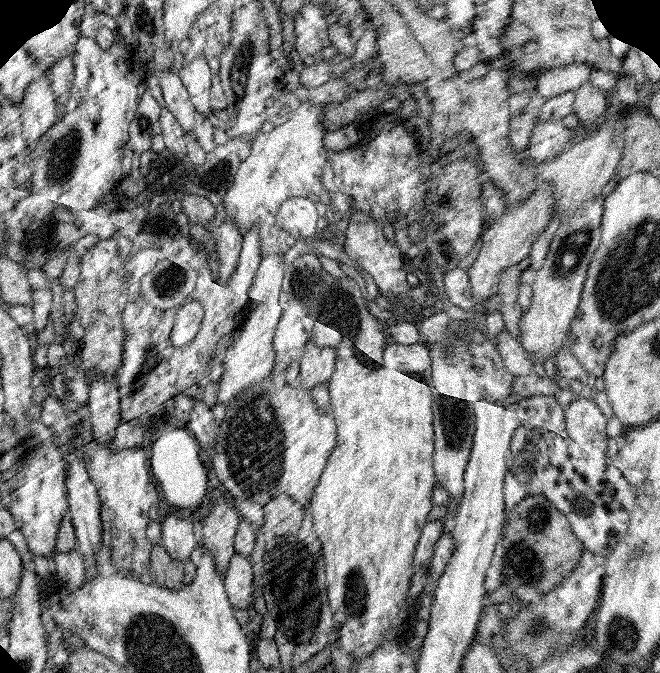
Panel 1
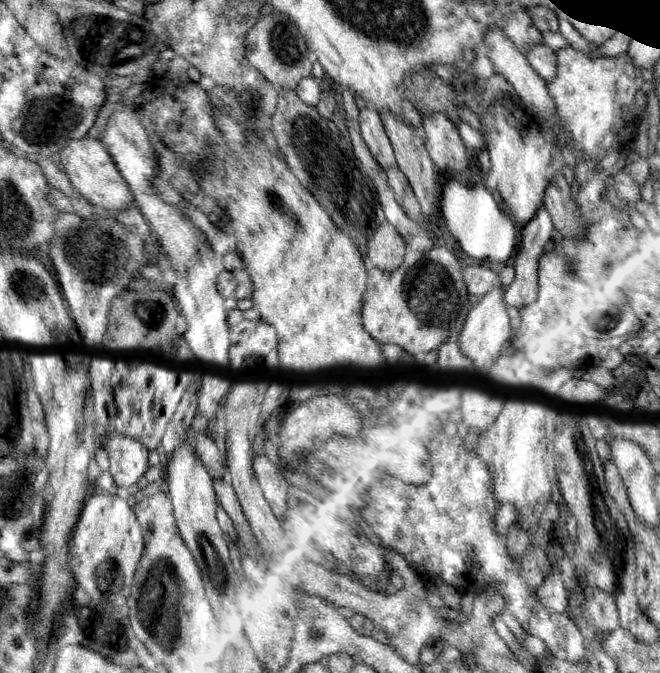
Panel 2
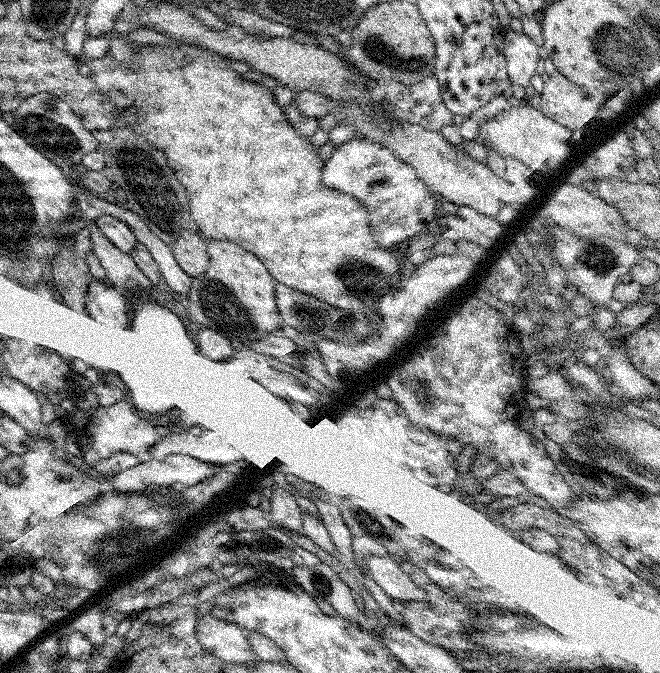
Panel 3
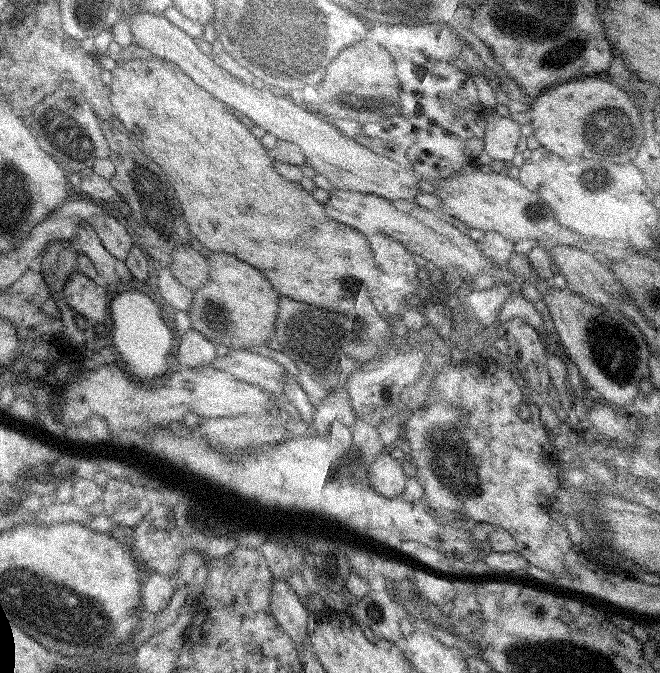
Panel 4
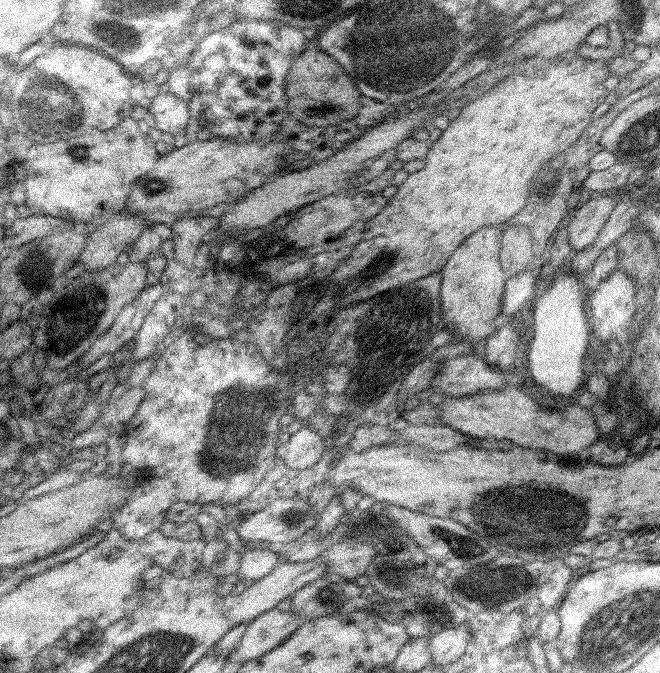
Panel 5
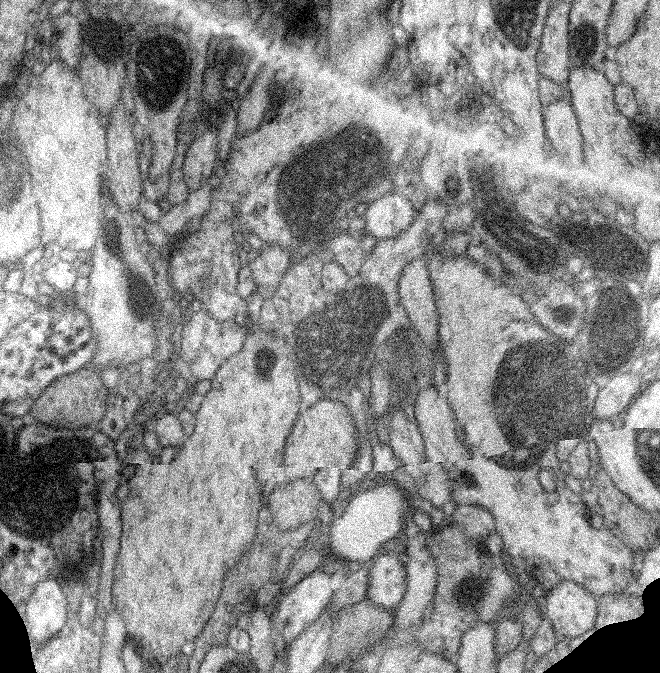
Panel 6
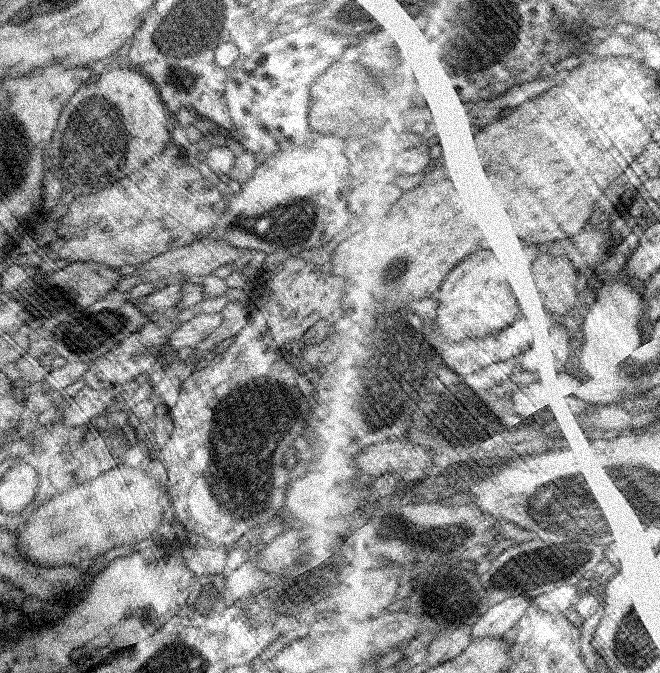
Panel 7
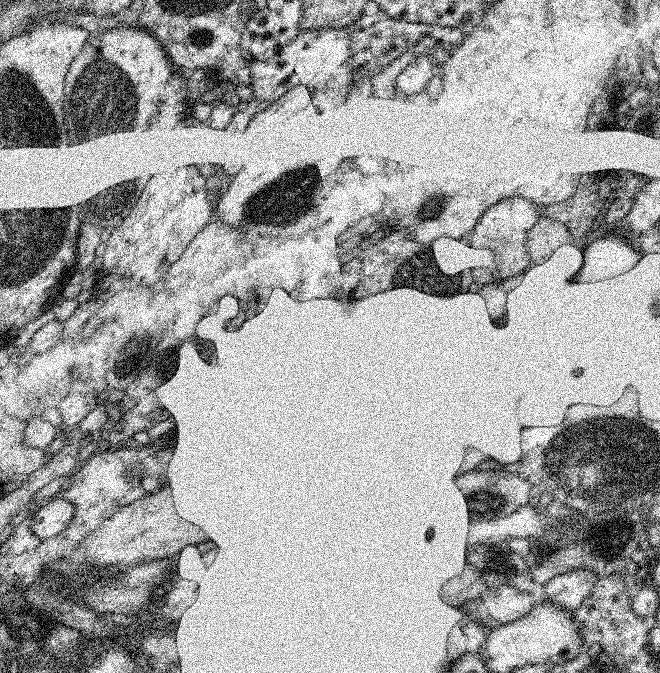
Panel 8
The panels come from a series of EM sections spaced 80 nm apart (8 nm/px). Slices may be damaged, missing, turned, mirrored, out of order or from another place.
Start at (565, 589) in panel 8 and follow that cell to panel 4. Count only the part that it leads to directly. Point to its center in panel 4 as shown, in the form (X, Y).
(291, 617)

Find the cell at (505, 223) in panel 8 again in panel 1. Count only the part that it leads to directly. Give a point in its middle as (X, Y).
(264, 445)

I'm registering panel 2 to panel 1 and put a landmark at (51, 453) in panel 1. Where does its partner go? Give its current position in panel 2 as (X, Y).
(599, 138)

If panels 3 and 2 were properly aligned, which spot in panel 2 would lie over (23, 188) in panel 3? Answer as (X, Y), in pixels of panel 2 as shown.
(344, 20)

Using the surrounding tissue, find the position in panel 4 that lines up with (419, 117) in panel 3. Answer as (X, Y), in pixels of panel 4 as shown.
(393, 157)

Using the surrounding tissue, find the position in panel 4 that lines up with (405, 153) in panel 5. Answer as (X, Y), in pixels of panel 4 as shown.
(297, 158)

